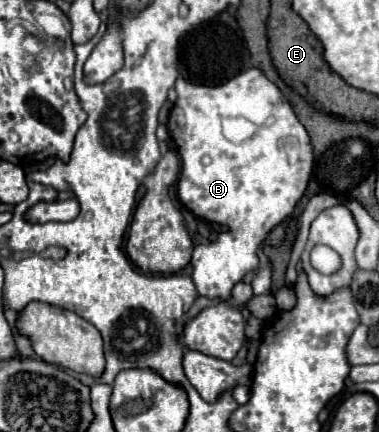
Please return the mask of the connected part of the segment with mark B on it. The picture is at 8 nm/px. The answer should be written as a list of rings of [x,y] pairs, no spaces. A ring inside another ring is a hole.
[[[249,68],[219,86],[195,84],[179,76],[175,90],[179,94],[171,110],[173,120],[169,122],[169,130],[181,156],[177,196],[199,218],[227,226],[227,232],[221,232],[215,242],[195,246],[190,261],[193,266],[191,278],[201,296],[209,300],[229,300],[233,284],[249,270],[259,268],[257,248],[263,244],[267,234],[293,212],[295,204],[303,196],[313,172],[313,146],[307,130],[297,120],[281,90],[257,68]]]

